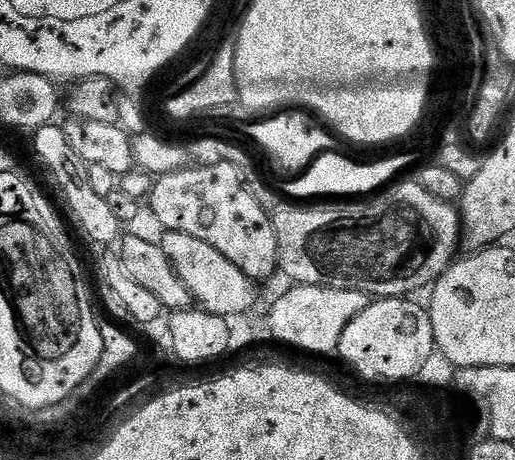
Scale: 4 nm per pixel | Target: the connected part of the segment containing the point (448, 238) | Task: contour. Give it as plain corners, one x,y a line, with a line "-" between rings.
415,179
392,183
382,192
385,201
421,201
421,215
413,215
413,221
407,219
401,227
399,211
389,211
379,221
366,199
359,205
339,205
339,209
290,209
280,204
279,210
271,213
271,222
277,235
281,273
295,285
361,291
371,299
410,298
418,289
434,286
461,249
458,208
450,201
437,199
437,195
429,195

